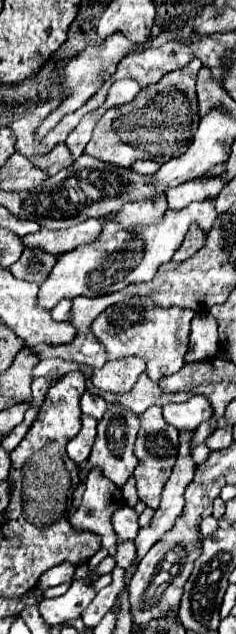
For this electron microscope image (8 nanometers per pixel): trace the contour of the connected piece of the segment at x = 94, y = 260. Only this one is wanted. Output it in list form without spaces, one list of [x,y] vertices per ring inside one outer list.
[[[212,201],[190,203],[180,211],[168,209],[158,223],[150,227],[138,227],[138,231],[124,231],[124,227],[118,227],[114,219],[106,219],[102,221],[100,235],[92,243],[80,245],[72,251],[58,255],[50,277],[40,285],[38,305],[44,309],[52,309],[60,299],[74,299],[78,295],[98,297],[106,293],[116,293],[128,283],[150,281],[156,275],[158,267],[172,259],[174,251],[180,247],[192,223],[198,223],[198,227],[208,233],[214,219],[216,209]]]

